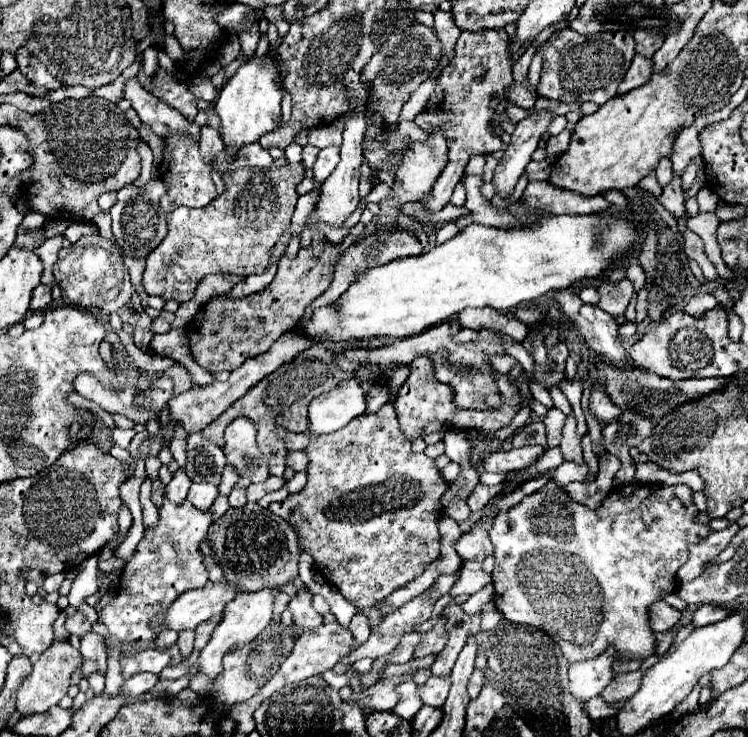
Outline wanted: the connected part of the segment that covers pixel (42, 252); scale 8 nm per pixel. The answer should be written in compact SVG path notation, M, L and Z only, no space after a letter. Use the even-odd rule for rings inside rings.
M51 237L45 239L37 249L35 255L43 261L43 277L41 283L53 287L55 285L55 277L53 277L53 263L58 260L59 249L69 247L71 243L65 237Z

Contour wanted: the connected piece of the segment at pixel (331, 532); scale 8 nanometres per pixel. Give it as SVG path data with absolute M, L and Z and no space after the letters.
M385 403L377 413L363 413L343 429L317 437L305 431L311 443L303 449L309 466L308 482L302 491L289 495L281 503L271 503L269 509L283 517L299 535L299 547L315 559L317 571L335 585L345 599L355 607L375 607L395 589L419 577L425 567L439 557L437 519L441 515L441 497L447 483L435 467L435 461L425 453L413 453L411 441L399 431L397 415L391 403Z

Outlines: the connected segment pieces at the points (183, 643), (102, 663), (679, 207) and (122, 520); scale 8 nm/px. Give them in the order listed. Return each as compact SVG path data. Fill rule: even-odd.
M185 629L179 633L179 639L177 639L177 645L181 647L181 653L183 653L183 657L187 657L191 651L193 651L194 647L194 630Z
M89 631L81 637L81 655L87 661L97 663L97 673L105 673L107 671L107 649L103 643L103 637Z
M673 177L667 185L665 185L665 197L659 197L659 203L671 211L677 219L685 217L685 207L683 207L683 189L681 189L681 177Z
M123 503L121 513L119 513L119 535L117 535L113 541L109 541L109 547L115 547L115 545L119 545L119 543L123 541L123 537L125 537L125 533L129 531L131 523L133 523L133 519L131 519L131 511L129 511L129 507Z

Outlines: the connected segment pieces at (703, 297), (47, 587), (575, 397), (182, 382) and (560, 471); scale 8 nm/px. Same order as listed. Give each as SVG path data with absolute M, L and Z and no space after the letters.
M699 293L699 295L695 295L695 297L687 303L685 313L689 313L689 315L705 313L705 311L713 309L715 305L717 305L717 301L715 301L715 297L713 297L713 295L709 295L709 293Z
M64 573L46 576L43 582L43 588L47 593L58 591L64 580Z
M577 379L573 381L561 381L559 383L559 389L567 395L571 407L573 407L573 413L575 413L575 421L577 421L577 435L583 439L585 433L587 433L587 423L585 423L585 413L581 409L581 383Z
M174 362L170 368L164 371L163 377L170 378L174 382L172 398L188 391L192 387L191 378L187 373L187 370L179 362Z
M565 461L565 463L559 465L557 469L553 469L553 471L541 471L541 473L537 473L535 477L541 477L541 475L549 475L551 481L555 481L555 483L559 483L559 485L567 485L567 483L571 483L571 481L585 481L587 465L577 465L577 463Z

